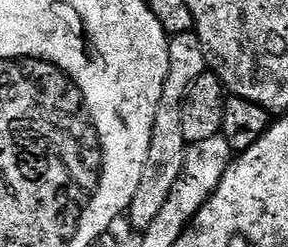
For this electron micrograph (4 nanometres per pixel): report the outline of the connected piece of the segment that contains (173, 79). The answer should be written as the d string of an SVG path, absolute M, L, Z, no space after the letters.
M194 31L174 34L168 40L167 46L169 47L169 75L161 91L161 101L153 123L153 139L149 139L149 159L145 159L141 171L141 183L137 186L137 195L133 195L133 203L126 212L126 216L131 217L131 225L136 231L147 229L149 223L157 219L157 215L164 209L169 194L177 184L177 179L181 179L189 144L185 139L185 131L181 131L183 101L187 98L187 92L192 83L209 69L209 58L203 52L203 44L200 43L199 36Z

